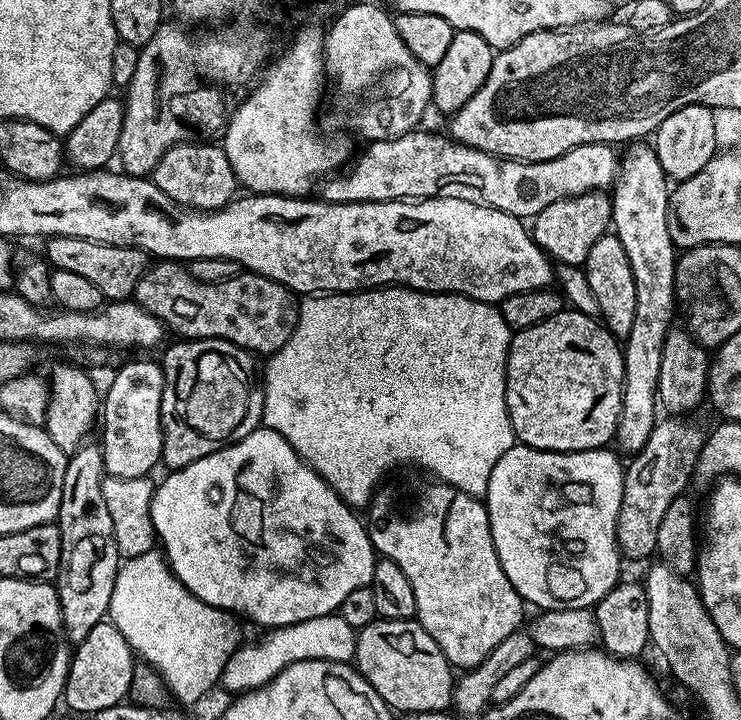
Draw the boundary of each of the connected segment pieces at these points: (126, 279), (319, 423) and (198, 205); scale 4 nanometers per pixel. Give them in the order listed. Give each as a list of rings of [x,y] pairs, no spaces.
[[[50,236],[45,244],[48,245],[45,246],[43,255],[52,268],[70,270],[70,274],[79,274],[81,278],[94,282],[94,286],[98,286],[108,302],[129,299],[135,293],[141,274],[150,267],[148,253],[140,248],[103,244],[77,236]]]
[[[385,286],[369,288],[366,294],[342,292],[339,294],[312,294],[299,301],[300,317],[296,319],[296,329],[290,334],[286,346],[272,353],[267,361],[268,369],[263,369],[264,418],[263,427],[273,428],[294,446],[294,450],[344,499],[353,510],[367,509],[376,489],[381,487],[387,472],[395,470],[399,464],[413,464],[425,468],[425,473],[438,478],[443,484],[464,482],[471,476],[480,476],[487,482],[494,471],[498,458],[506,454],[517,443],[512,430],[510,414],[506,406],[506,374],[508,373],[508,346],[512,342],[513,329],[507,327],[495,304],[485,304],[482,300],[472,300],[469,296],[457,296],[443,292],[418,292],[415,288]]]
[[[216,142],[202,144],[176,144],[162,154],[162,158],[150,174],[151,180],[166,194],[174,198],[183,208],[193,208],[196,212],[213,212],[225,208],[237,195],[238,181],[226,158],[223,147]]]

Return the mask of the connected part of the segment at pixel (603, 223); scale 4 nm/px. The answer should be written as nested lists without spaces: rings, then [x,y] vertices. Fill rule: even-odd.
[[[607,191],[587,192],[569,200],[550,202],[546,210],[531,221],[532,241],[553,261],[560,264],[583,265],[590,246],[609,231],[612,223],[612,197]]]

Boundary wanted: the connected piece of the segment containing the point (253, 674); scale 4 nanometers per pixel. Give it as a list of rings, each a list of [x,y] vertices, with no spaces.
[[[338,614],[306,618],[306,622],[298,622],[285,628],[273,628],[267,634],[264,634],[261,640],[256,640],[253,644],[248,644],[248,642],[241,643],[240,647],[236,649],[236,653],[226,662],[226,666],[220,675],[220,684],[226,691],[232,692],[231,694],[239,694],[241,692],[250,692],[254,688],[264,687],[286,666],[290,666],[294,662],[329,660],[339,664],[349,663],[356,654],[357,635],[357,629],[352,628],[350,622],[346,622],[346,618],[342,618]]]

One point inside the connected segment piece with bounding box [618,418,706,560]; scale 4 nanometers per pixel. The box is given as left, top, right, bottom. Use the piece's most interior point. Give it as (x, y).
(661, 471)

